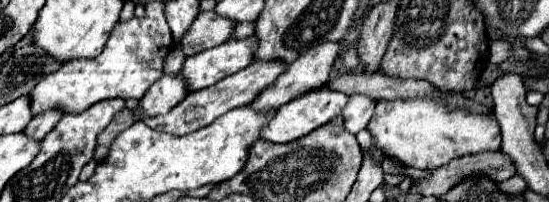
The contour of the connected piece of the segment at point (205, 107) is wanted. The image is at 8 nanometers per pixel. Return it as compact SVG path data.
M249 64L247 68L243 68L241 72L237 74L231 74L229 78L225 80L219 80L217 84L201 90L201 92L193 92L193 94L187 94L185 100L181 100L177 106L173 106L167 114L163 116L155 116L155 118L145 118L143 122L149 124L149 128L153 130L159 130L159 132L167 132L167 134L175 134L175 136L185 136L189 132L195 132L203 126L209 126L215 118L219 118L221 114L233 110L233 108L239 108L239 106L245 106L249 104L251 100L257 98L257 94L267 86L271 84L281 72L285 70L285 64Z

